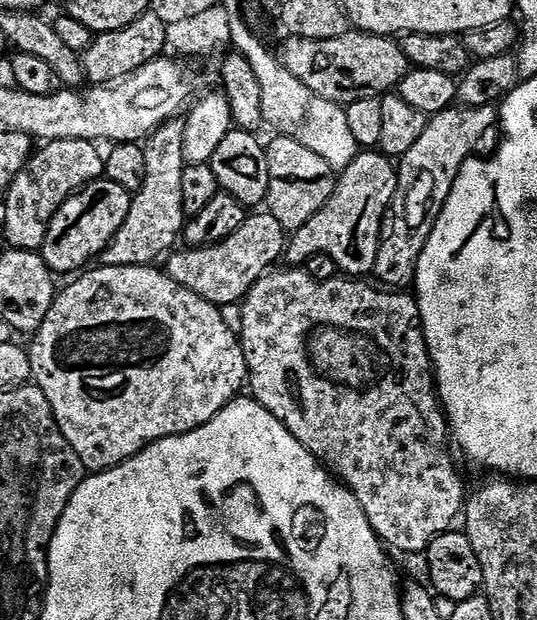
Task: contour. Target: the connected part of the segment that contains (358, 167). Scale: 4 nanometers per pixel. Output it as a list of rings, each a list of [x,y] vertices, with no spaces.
[[[362,151],[350,163],[350,167],[339,170],[334,195],[301,229],[291,234],[286,245],[286,261],[289,266],[300,267],[314,255],[322,253],[334,259],[337,270],[353,279],[363,278],[376,268],[380,228],[386,211],[394,199],[397,166],[393,158],[379,151]]]

